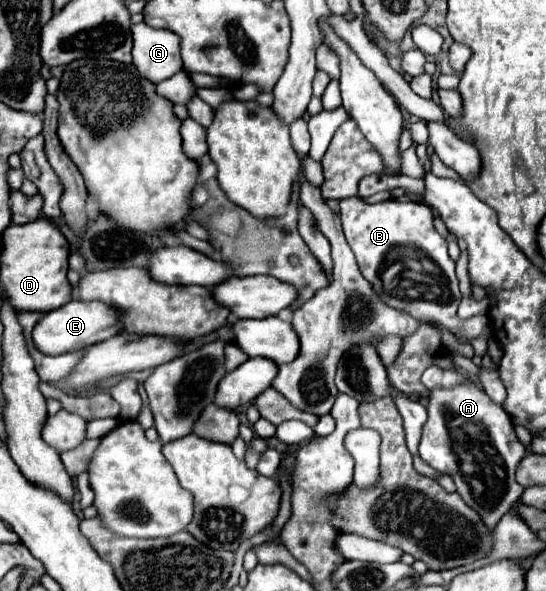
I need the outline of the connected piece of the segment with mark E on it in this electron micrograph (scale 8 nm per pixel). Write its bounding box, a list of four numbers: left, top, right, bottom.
[32,299,120,355]

